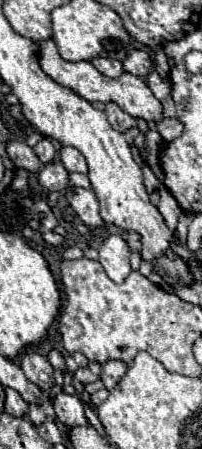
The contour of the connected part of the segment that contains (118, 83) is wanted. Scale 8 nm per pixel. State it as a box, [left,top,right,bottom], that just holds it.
[40,40,162,124]

